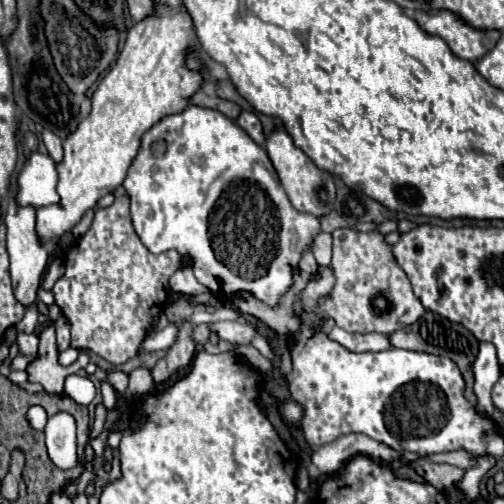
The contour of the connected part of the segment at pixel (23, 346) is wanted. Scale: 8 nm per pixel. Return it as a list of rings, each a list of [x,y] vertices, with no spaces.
[[[18,334],[18,346],[20,346],[20,354],[36,354],[38,336],[36,334]]]

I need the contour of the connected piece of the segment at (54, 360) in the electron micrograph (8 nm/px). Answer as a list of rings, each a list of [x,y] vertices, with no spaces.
[[[52,305],[48,308],[50,324],[40,332],[40,348],[38,360],[28,366],[28,380],[38,382],[44,386],[48,394],[62,394],[66,376],[77,373],[88,365],[88,355],[80,350],[77,360],[69,368],[58,362],[58,348],[56,348],[56,328],[54,322],[62,316],[60,308]]]

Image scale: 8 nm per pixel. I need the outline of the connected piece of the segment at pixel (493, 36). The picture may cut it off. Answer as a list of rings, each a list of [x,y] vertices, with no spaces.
[[[440,10],[434,14],[414,12],[414,20],[424,32],[440,36],[454,56],[470,62],[478,62],[488,50],[494,48],[494,44],[502,36],[500,32],[474,30],[448,10]]]

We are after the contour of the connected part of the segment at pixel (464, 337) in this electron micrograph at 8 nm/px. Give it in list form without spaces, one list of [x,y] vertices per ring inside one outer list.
[[[426,312],[416,324],[412,324],[410,328],[404,328],[404,330],[398,330],[394,334],[390,334],[390,344],[394,348],[404,348],[404,350],[412,350],[412,352],[426,352],[426,354],[434,354],[434,356],[444,356],[444,358],[450,358],[462,372],[464,376],[464,382],[466,382],[466,390],[464,390],[464,398],[470,400],[472,404],[476,402],[476,396],[472,392],[472,384],[474,384],[474,378],[472,378],[472,362],[478,354],[478,340],[474,338],[474,334],[470,330],[466,330],[462,324],[456,324],[456,322],[450,322],[446,318],[440,318],[436,316],[434,312]]]

